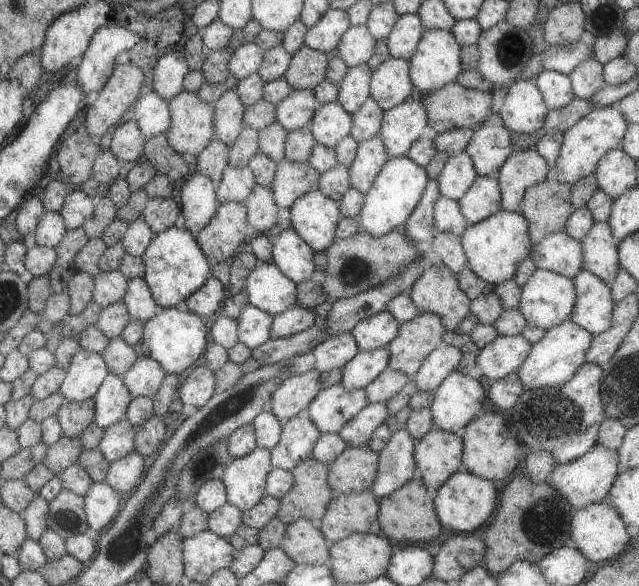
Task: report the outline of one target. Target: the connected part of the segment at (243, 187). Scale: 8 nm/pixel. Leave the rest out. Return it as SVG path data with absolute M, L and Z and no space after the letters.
M226 166L216 184L215 199L220 204L242 202L255 184L255 178L247 166Z

